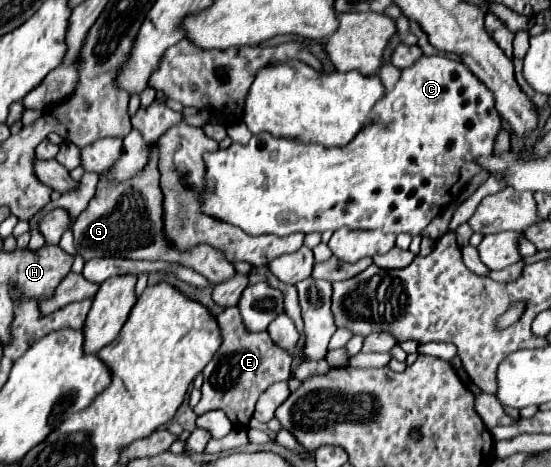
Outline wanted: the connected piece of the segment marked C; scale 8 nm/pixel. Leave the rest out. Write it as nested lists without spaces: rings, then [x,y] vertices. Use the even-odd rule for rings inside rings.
[[[422,56],[414,66],[402,70],[396,88],[374,110],[380,118],[378,124],[366,126],[344,148],[326,150],[316,144],[298,144],[286,138],[258,134],[248,144],[234,142],[226,150],[204,154],[206,194],[202,198],[202,214],[238,226],[250,236],[334,232],[342,226],[420,234],[438,212],[456,200],[468,180],[480,172],[474,158],[492,154],[496,134],[502,128],[502,118],[494,108],[494,96],[460,60]]]

